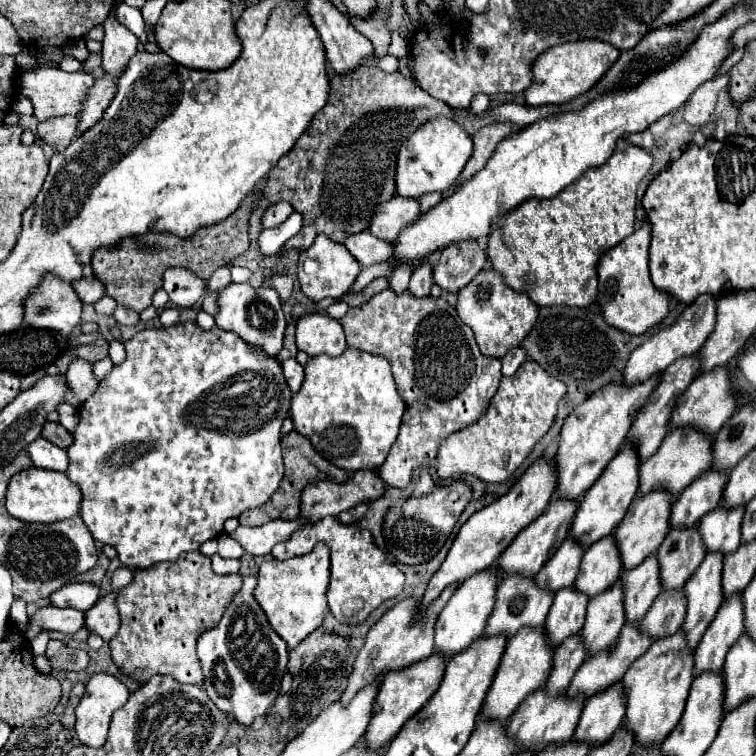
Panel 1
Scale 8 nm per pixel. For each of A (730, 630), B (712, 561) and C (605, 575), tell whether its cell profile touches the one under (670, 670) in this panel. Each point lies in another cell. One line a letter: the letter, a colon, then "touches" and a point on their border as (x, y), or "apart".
A: touches (693, 665)
B: touches (685, 642)
C: apart

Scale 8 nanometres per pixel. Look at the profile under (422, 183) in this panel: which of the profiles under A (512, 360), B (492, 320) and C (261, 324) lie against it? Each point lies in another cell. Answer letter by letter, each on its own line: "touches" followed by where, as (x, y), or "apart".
A: apart
B: apart
C: apart

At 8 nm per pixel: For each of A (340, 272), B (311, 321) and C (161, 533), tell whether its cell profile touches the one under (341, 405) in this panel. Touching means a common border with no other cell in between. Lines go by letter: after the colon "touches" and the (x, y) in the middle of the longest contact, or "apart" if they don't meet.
A: apart
B: touches (330, 355)
C: touches (290, 404)

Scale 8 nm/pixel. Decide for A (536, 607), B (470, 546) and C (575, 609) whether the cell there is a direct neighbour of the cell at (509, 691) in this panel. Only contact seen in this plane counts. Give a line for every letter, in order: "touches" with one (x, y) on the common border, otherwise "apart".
A: touches (524, 628)
B: apart
C: touches (546, 639)

